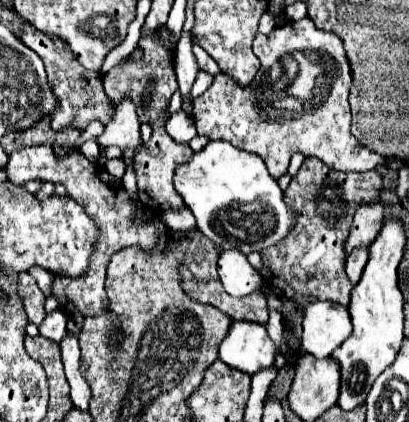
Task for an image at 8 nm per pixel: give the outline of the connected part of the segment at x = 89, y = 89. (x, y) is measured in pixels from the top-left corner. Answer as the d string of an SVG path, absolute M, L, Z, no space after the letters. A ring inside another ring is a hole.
M22 23L20 41L26 47L30 47L34 53L38 53L38 57L42 59L46 75L48 75L48 83L52 87L54 97L58 99L58 107L50 113L50 127L54 131L62 131L66 127L84 131L92 121L100 121L102 125L108 125L114 119L114 107L102 89L100 73L82 69L82 65L78 65L74 53L68 49L68 45L62 39L58 39L54 35L46 35L46 33L34 29L30 23Z

